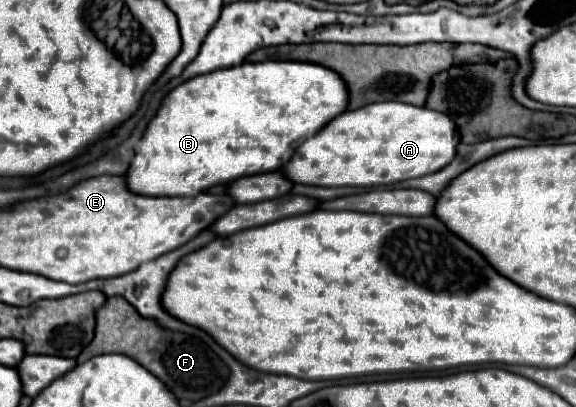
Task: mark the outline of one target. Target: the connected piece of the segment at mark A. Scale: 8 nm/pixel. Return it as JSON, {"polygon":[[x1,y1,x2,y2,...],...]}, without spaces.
{"polygon":[[374,102,338,114,318,134,306,138,282,174,294,184,308,186,384,186,442,170,452,162,458,142,460,134,446,114,404,102]]}

